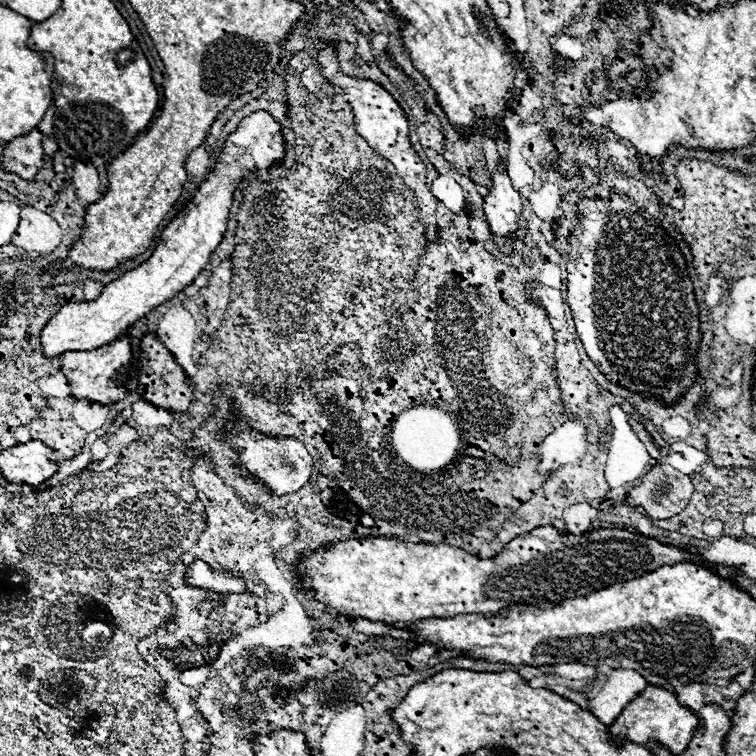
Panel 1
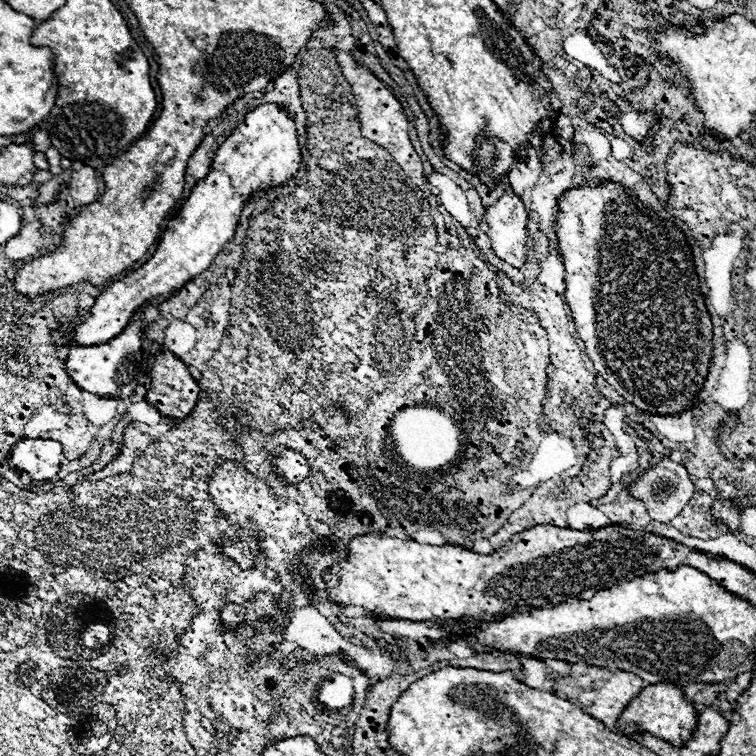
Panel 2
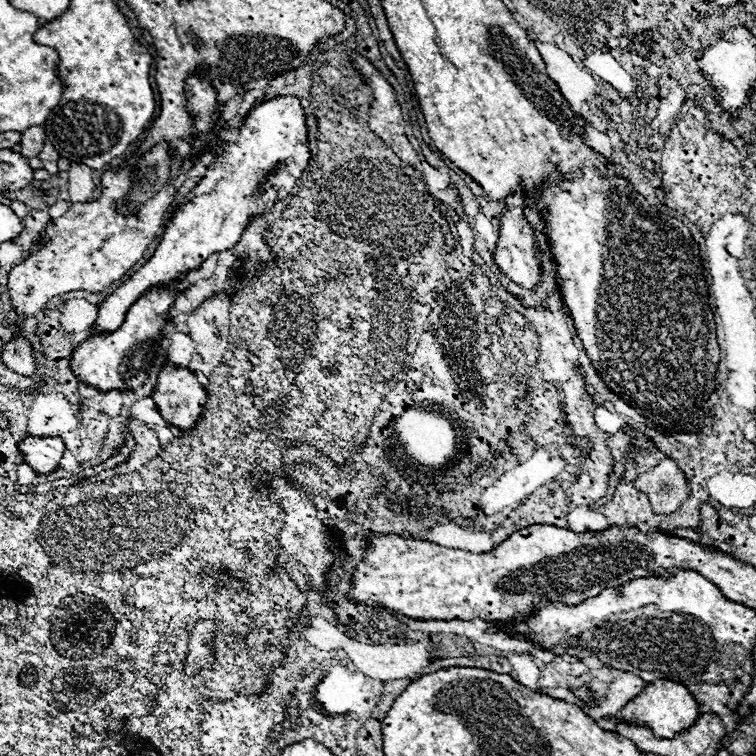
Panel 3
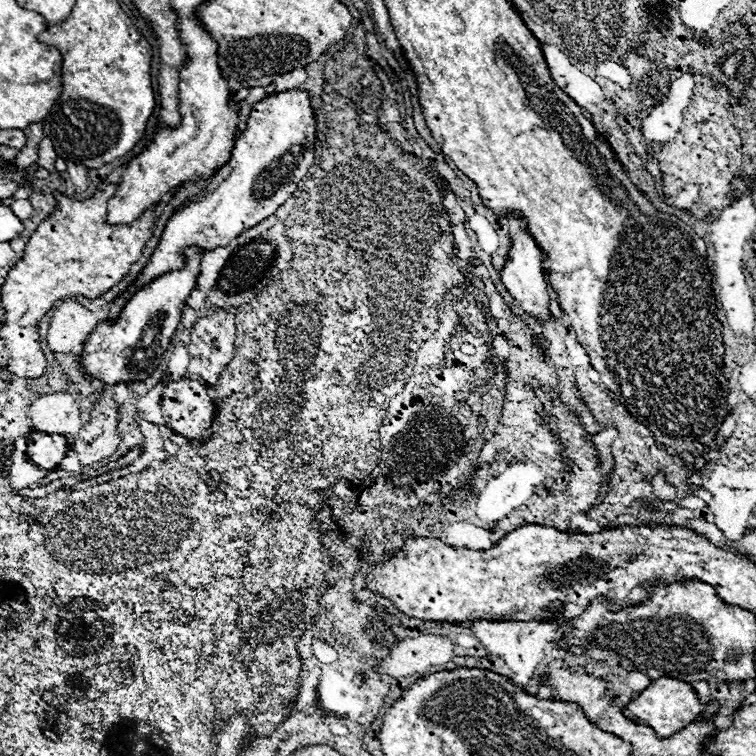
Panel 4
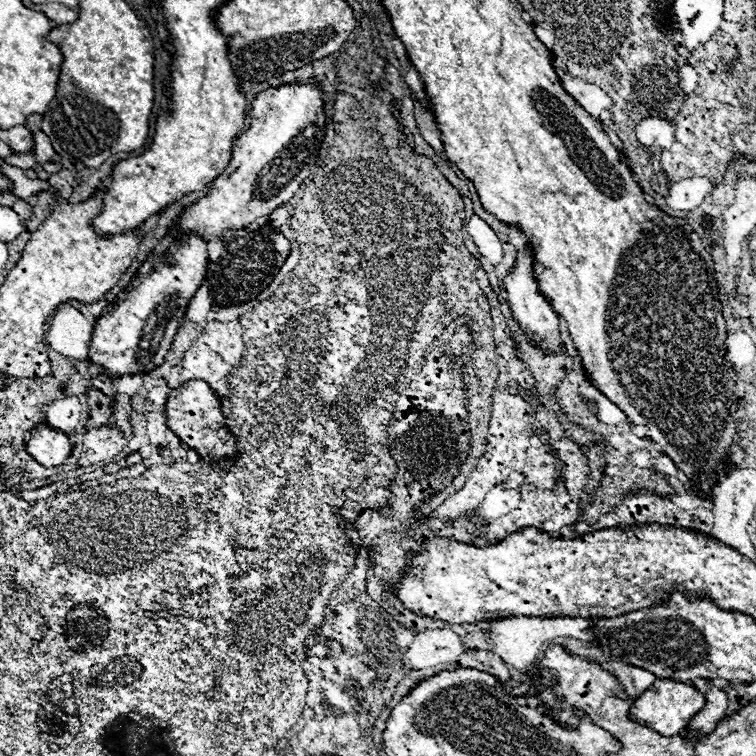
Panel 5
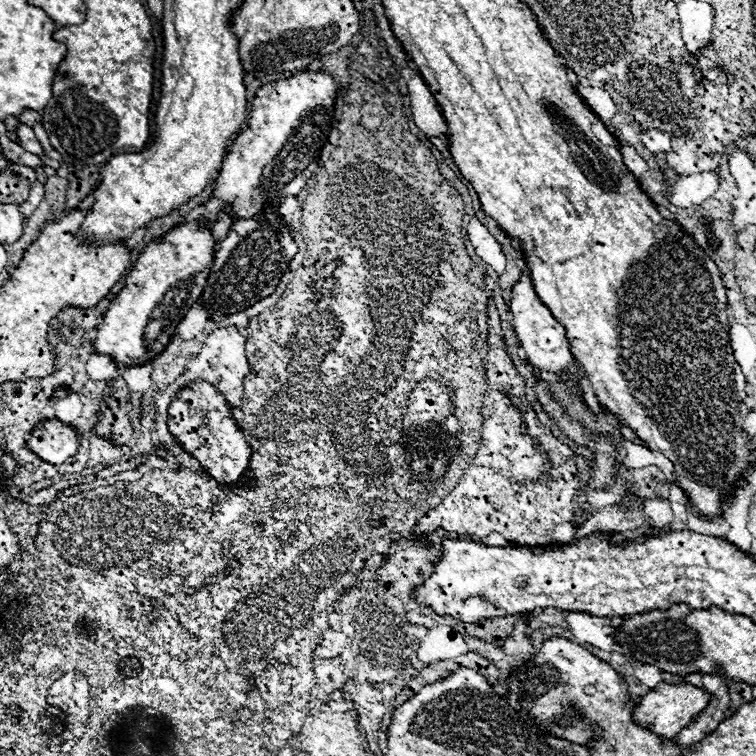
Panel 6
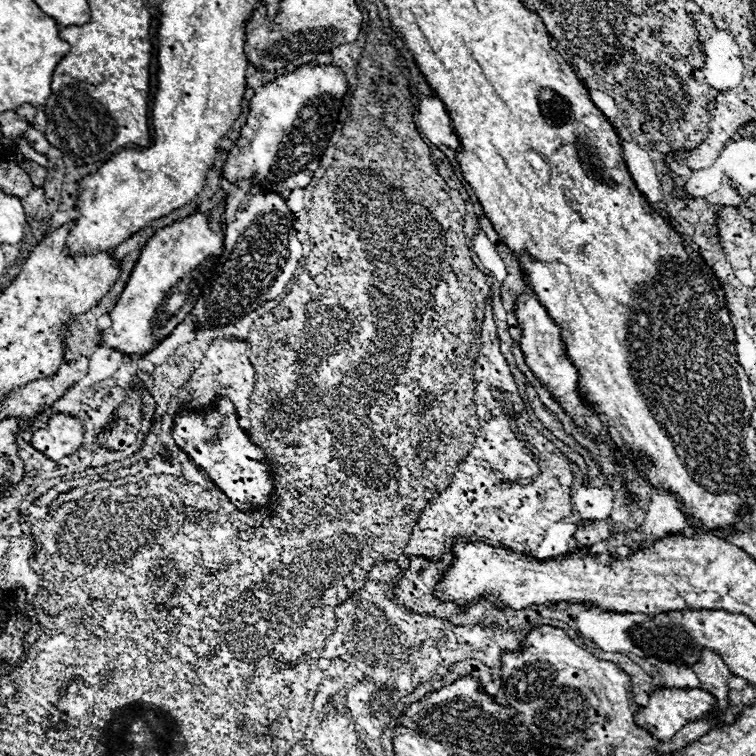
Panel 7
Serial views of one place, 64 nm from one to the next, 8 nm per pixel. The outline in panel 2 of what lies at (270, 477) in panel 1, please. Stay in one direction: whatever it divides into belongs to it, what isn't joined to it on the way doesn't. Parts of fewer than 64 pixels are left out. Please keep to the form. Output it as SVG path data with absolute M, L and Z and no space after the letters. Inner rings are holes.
M286 450L284 454L274 458L274 466L278 468L278 472L282 472L286 476L286 480L290 482L300 482L308 472L308 460L302 454L296 454L292 450Z

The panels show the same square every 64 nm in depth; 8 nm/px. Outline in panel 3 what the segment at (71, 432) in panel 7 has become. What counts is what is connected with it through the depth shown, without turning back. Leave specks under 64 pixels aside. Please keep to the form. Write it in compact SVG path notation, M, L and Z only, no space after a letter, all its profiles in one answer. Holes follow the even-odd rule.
M28 436L20 444L24 460L38 472L50 474L58 468L58 462L66 450L60 436Z

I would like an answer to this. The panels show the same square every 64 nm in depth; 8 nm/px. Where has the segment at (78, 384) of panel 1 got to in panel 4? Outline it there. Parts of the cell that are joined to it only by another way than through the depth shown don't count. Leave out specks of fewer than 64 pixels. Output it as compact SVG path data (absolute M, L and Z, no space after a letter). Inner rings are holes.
M196 246L186 248L184 266L180 270L172 270L144 284L144 288L132 294L132 298L128 300L128 304L122 308L120 316L114 322L108 320L98 322L94 332L88 336L80 356L80 364L86 374L90 374L96 380L102 380L104 384L122 380L140 382L146 380L158 368L180 324L186 300L196 286L202 254L204 252L200 252L200 248Z

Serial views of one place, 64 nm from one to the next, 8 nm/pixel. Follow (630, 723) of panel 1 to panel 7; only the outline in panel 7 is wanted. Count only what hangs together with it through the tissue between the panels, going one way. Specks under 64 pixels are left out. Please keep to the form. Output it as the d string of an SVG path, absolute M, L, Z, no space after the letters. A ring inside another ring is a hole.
M658 688L656 692L650 694L648 704L634 714L634 720L636 720L636 724L640 728L650 732L652 738L656 738L660 742L666 742L680 728L708 716L714 710L716 710L716 700L712 698L712 694L708 694L708 692L700 690L700 688Z

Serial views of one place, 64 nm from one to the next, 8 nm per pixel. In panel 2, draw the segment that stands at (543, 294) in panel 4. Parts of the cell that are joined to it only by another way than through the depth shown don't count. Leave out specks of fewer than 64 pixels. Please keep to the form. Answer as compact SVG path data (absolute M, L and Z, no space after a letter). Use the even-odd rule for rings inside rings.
M510 188L504 190L504 196L486 210L486 220L490 224L488 236L492 238L494 254L514 266L522 268L528 260L526 242L528 242L528 214L520 198L516 198Z

